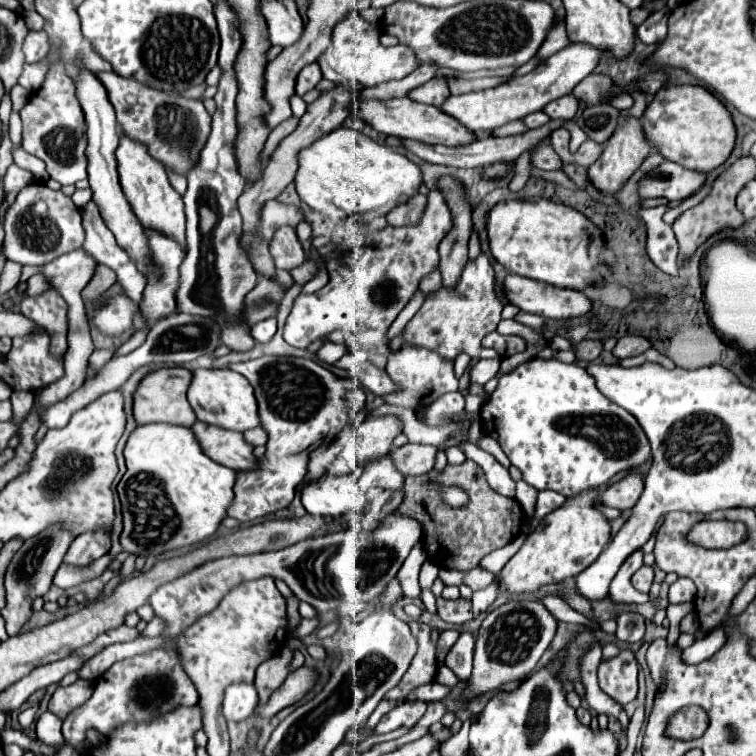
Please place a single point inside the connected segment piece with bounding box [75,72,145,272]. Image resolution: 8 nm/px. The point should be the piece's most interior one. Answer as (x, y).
(102, 133)

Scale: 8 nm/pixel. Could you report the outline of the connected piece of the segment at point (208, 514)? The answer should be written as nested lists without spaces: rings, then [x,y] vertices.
[[[171,424],[137,426],[125,446],[125,462],[127,462],[127,472],[123,474],[117,486],[121,500],[121,514],[123,514],[123,532],[119,536],[119,542],[121,548],[129,554],[149,558],[185,546],[193,546],[197,542],[211,538],[221,526],[227,508],[235,500],[233,486],[237,472],[211,460],[203,452],[191,428],[171,426]]]

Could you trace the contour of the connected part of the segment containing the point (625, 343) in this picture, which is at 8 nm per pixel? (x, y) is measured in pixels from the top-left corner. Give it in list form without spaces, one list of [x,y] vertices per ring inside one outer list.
[[[623,336],[623,338],[619,338],[613,354],[623,360],[623,358],[627,358],[627,356],[643,354],[643,352],[649,350],[649,348],[653,348],[653,344],[651,344],[651,340],[647,340],[645,336]]]

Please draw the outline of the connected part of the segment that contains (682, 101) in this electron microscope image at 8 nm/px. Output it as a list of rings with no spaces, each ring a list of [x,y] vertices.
[[[663,86],[641,116],[647,142],[671,162],[689,170],[709,172],[721,166],[735,144],[735,126],[727,108],[703,86]]]

